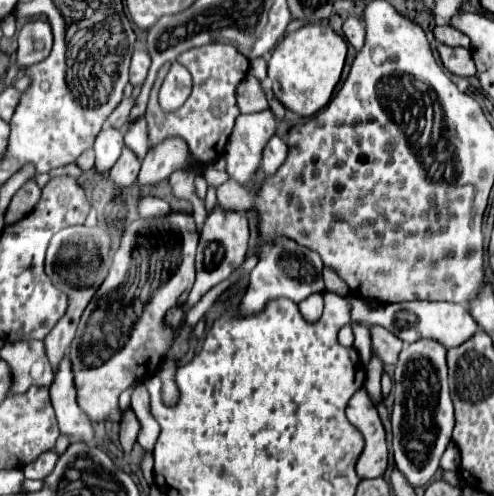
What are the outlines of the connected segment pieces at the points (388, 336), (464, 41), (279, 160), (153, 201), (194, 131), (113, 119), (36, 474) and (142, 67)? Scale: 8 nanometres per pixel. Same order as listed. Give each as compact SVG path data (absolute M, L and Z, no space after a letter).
M372 325L370 327L370 337L372 337L372 349L382 359L382 363L384 365L396 363L398 353L400 353L404 343L398 337L394 337L390 331L380 327L380 325Z
M438 25L438 27L434 27L434 37L440 43L450 45L450 47L464 47L464 49L470 47L470 39L464 33L460 33L454 27L450 27L450 25Z
M274 135L264 147L264 155L262 155L264 173L274 175L280 169L280 165L286 161L286 157L288 157L288 145L278 135Z
M144 197L138 205L140 217L164 217L164 215L168 215L168 211L172 211L170 203L156 199L156 197Z
M208 43L202 47L192 47L184 53L180 53L176 61L182 63L190 71L194 87L192 87L190 97L186 99L186 103L180 109L166 113L158 105L158 89L170 69L170 63L166 63L158 71L158 79L152 87L148 109L146 109L148 145L156 147L158 143L162 143L168 137L180 137L186 141L186 145L190 149L190 161L212 163L214 159L222 157L224 145L232 133L234 121L240 115L240 111L236 107L236 87L248 71L248 61L232 45L224 45L224 43Z
M124 97L122 101L120 101L120 105L112 111L112 115L108 117L108 125L110 127L116 127L116 129L124 129L126 127L126 121L128 121L128 113L130 113L130 109L132 109L132 105L134 105L134 99L132 97Z
M54 449L48 451L48 453L44 453L44 455L40 455L34 463L30 463L30 465L26 465L22 469L24 477L26 479L46 479L52 473L52 469L54 469L56 459L58 459L58 455L56 455Z
M134 51L130 65L130 85L142 85L150 67L150 57L146 51Z

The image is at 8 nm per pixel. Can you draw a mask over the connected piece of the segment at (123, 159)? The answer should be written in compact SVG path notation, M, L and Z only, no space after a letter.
M124 147L120 159L116 161L116 165L110 171L110 179L118 189L126 189L136 181L136 175L140 171L140 159Z

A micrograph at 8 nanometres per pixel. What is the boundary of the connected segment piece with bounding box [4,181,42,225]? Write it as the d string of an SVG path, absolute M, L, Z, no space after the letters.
M34 181L24 183L8 205L8 211L6 211L6 217L4 217L6 225L14 225L16 221L28 217L34 211L36 203L40 201L40 195L42 195L42 189Z

